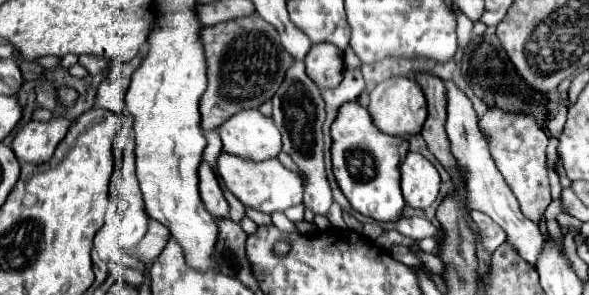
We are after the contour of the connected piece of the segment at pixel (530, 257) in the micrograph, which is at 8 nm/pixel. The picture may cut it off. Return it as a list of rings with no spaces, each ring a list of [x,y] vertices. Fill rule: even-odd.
[[[446,82],[448,90],[448,122],[446,122],[446,132],[450,138],[450,148],[452,154],[458,162],[460,168],[468,172],[468,206],[470,210],[480,210],[488,214],[504,232],[506,232],[506,242],[530,264],[536,266],[536,260],[544,248],[544,236],[540,234],[540,228],[530,222],[518,208],[518,200],[514,198],[510,186],[506,186],[502,174],[494,166],[494,160],[490,156],[488,144],[482,138],[482,132],[478,128],[478,116],[472,108],[472,102],[466,98],[466,94],[454,84]]]

